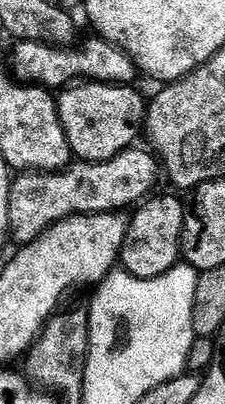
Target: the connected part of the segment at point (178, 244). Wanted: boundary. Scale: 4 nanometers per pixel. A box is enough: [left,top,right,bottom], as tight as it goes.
[120,196,187,278]

